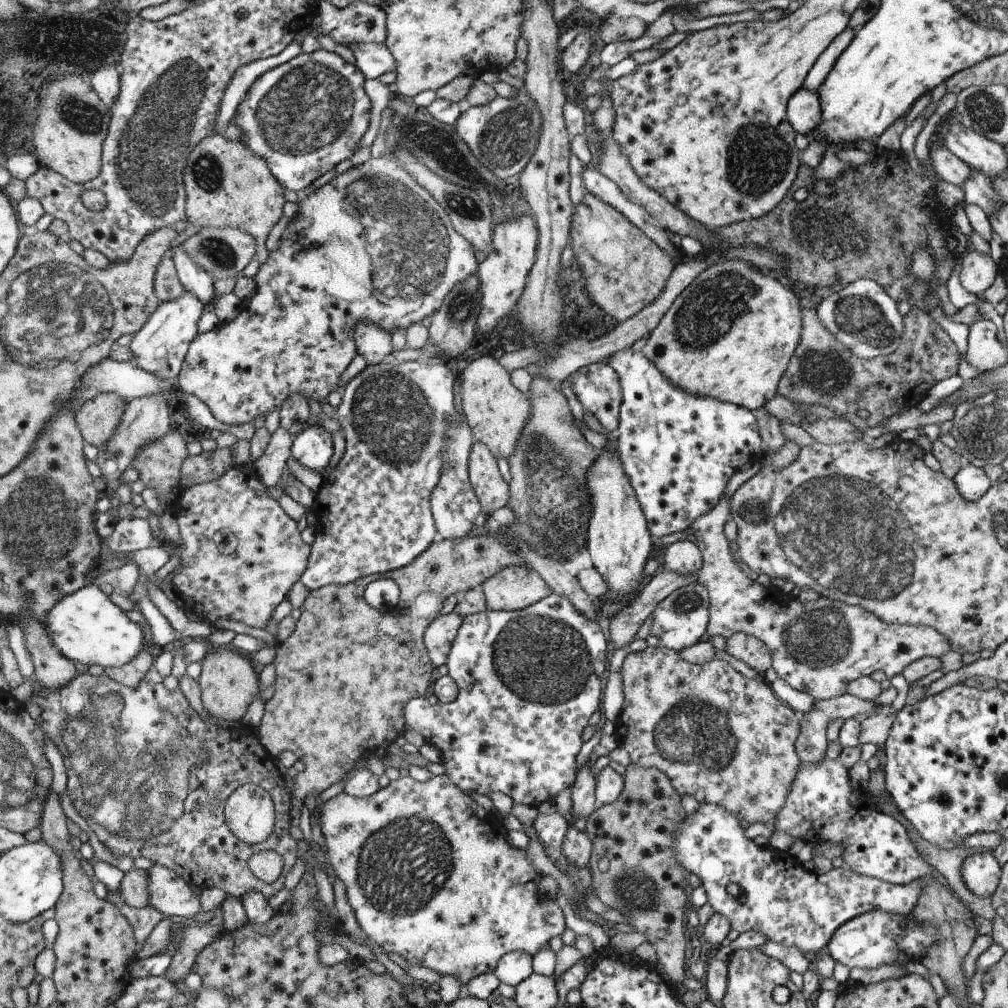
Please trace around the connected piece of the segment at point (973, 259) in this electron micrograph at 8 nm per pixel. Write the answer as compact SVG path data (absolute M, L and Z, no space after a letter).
M975 249L964 253L961 259L960 282L968 292L975 295L988 290L1002 271L997 269L992 256L980 254Z

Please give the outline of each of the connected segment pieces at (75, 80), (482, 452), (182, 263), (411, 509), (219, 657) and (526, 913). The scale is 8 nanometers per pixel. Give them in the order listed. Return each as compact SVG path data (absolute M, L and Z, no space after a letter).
M60 75L58 80L50 80L42 90L42 98L37 110L37 120L33 125L34 150L42 167L65 176L75 184L93 181L101 173L104 156L104 142L109 136L112 124L112 110L97 94L97 91L80 76Z
M479 441L470 450L469 482L482 507L496 511L508 506L509 484L500 475L497 459Z
M182 245L172 248L171 260L174 262L175 270L185 291L189 291L207 304L218 298L215 295L213 278L202 266L197 265L184 251Z
M442 359L419 360L413 362L402 362L378 365L368 365L353 380L350 380L340 390L342 403L337 407L335 418L339 421L341 430L345 437L346 448L343 458L332 472L324 476L322 487L316 493L316 501L310 509L317 518L316 541L311 546L308 569L302 574L301 582L310 592L322 589L327 585L341 585L358 581L360 578L374 576L385 576L387 573L406 567L420 554L423 554L433 543L437 529L431 512L431 493L438 485L442 477L443 453L445 437L451 428L455 415L454 408L454 383L458 381L457 366L443 361Z
M214 647L201 661L201 674L198 678L202 690L202 703L204 709L218 719L228 720L232 725L237 725L238 720L243 720L250 702L258 694L258 676L246 656L240 652L227 650L226 647Z
M446 774L431 777L425 782L419 782L409 775L404 775L368 797L354 797L342 792L323 804L319 823L329 850L329 862L334 868L336 877L344 884L347 902L362 931L370 941L382 947L385 953L398 954L412 965L427 967L441 976L456 976L466 985L476 976L492 973L499 959L507 953L524 952L533 958L540 950L549 948L550 940L562 935L567 928L564 912L560 909L558 902L539 893L543 876L536 872L524 849L511 846L508 838L509 831L500 818L495 812L486 812L482 806L478 806L470 795L462 793Z

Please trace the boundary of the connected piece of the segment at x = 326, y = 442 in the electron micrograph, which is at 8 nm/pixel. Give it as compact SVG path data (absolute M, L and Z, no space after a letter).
M319 425L305 429L291 447L291 456L309 470L324 474L334 454L332 436Z

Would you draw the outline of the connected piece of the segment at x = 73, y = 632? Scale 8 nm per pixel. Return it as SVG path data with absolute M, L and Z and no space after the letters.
M93 582L54 605L48 612L44 628L65 658L89 668L92 665L104 669L125 666L133 662L144 648L144 634L140 625L128 620L128 616L118 606L114 606L110 598Z

